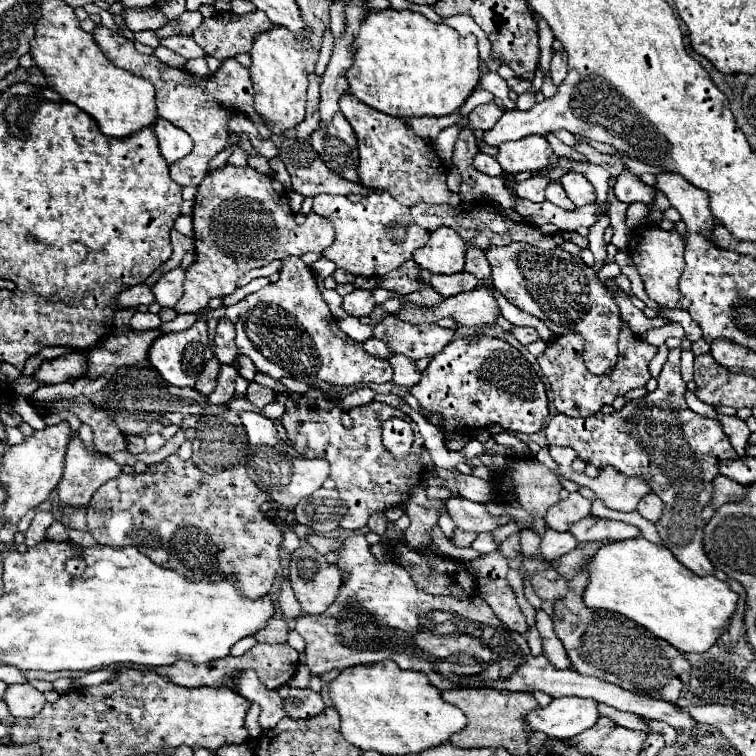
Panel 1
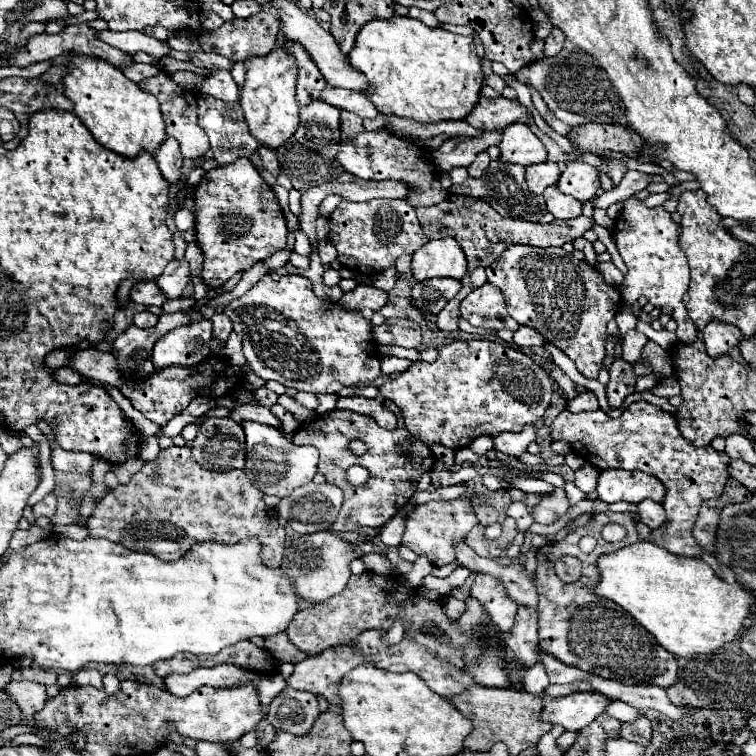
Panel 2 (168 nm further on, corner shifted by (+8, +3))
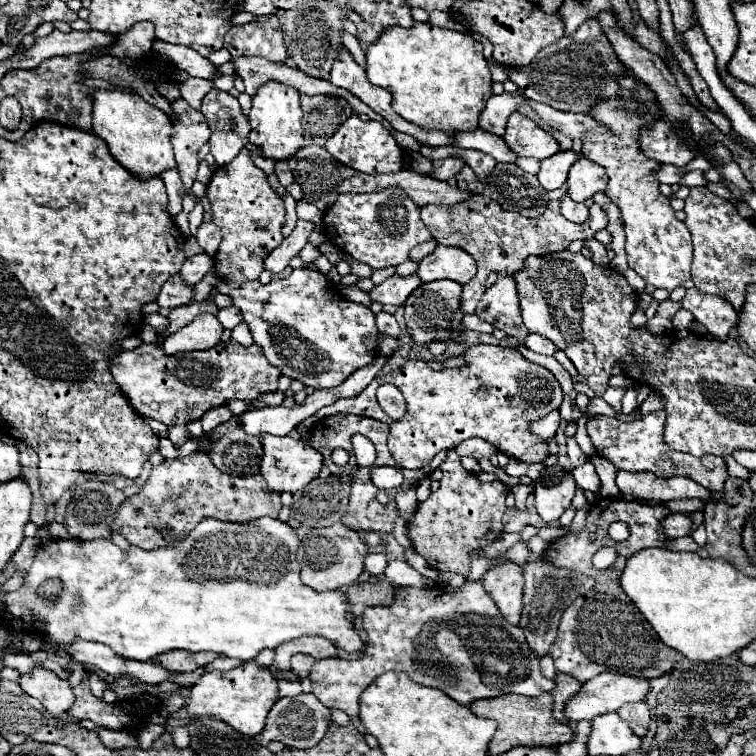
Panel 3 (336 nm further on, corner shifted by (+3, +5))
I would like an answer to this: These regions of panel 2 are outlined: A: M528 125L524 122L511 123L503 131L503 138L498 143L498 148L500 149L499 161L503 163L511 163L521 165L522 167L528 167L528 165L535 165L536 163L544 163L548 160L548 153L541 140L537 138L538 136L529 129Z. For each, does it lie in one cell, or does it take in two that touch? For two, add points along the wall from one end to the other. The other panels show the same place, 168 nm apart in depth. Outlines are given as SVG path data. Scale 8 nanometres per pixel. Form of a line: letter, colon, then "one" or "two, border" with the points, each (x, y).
A: one

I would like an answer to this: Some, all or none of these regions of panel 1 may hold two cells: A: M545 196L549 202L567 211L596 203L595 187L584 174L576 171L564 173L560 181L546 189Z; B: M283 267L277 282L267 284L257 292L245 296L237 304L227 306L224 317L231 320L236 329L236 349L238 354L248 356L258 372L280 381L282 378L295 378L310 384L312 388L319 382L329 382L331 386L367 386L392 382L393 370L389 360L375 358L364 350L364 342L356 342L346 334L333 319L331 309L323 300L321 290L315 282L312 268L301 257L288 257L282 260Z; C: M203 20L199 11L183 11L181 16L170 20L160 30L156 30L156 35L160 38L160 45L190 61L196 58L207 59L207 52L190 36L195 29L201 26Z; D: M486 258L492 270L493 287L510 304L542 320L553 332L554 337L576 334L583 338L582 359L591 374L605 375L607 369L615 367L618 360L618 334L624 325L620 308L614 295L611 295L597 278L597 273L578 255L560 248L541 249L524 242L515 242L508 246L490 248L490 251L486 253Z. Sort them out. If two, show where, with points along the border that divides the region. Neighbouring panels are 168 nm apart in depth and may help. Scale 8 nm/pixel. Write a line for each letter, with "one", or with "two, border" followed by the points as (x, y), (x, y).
A: two, border (560, 181), (559, 183), (563, 191), (577, 207)
B: one
C: two, border (189, 35), (172, 34), (160, 39)
D: one

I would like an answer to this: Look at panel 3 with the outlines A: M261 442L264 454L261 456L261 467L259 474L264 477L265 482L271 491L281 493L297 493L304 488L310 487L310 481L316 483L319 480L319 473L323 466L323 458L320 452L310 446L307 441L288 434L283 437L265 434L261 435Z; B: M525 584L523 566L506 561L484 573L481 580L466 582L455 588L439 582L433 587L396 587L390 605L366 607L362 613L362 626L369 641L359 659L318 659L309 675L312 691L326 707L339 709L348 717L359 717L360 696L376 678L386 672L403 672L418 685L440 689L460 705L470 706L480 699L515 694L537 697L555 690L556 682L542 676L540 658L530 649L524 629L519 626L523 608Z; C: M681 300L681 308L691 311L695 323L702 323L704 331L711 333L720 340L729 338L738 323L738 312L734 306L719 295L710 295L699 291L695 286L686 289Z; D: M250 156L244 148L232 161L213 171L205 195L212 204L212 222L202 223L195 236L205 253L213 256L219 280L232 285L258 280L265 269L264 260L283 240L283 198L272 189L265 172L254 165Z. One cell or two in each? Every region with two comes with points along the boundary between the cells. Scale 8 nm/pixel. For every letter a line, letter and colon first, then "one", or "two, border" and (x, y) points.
A: one
B: two, border (481, 580), (483, 589), (493, 600), (501, 615), (509, 623), (518, 626)
C: one
D: two, border (212, 222), (220, 229), (221, 234), (214, 256)

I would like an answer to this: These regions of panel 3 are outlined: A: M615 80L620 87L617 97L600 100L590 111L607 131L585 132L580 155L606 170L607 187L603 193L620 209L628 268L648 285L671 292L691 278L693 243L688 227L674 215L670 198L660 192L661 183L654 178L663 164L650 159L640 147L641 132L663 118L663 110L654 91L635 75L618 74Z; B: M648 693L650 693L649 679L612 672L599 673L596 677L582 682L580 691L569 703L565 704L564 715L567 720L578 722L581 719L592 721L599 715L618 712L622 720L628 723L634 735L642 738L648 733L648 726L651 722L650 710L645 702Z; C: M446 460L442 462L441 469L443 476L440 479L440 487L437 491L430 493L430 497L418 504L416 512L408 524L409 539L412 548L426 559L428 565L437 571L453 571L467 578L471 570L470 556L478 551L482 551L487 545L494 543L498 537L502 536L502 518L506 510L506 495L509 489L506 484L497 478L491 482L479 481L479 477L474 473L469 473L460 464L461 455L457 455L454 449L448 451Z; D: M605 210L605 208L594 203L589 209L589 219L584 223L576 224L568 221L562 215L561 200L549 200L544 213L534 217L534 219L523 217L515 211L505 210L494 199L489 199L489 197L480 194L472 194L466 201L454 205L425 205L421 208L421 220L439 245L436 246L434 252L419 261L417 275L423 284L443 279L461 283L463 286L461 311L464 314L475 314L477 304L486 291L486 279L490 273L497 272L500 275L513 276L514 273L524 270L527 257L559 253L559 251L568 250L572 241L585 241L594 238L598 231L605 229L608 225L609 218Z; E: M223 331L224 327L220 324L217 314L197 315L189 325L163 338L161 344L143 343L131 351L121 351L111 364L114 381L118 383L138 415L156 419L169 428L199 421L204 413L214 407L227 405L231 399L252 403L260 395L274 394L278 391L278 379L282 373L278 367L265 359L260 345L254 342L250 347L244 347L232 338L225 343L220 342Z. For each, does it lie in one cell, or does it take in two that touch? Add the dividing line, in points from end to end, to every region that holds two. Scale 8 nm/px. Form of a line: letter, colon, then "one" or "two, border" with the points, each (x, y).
A: one
B: two, border (644, 701), (626, 702), (617, 711)
C: one
D: two, border (439, 244), (463, 248), (475, 260), (476, 273), (463, 286)
E: two, border (219, 342), (205, 349), (180, 351), (171, 354), (166, 353), (161, 348), (161, 344)

